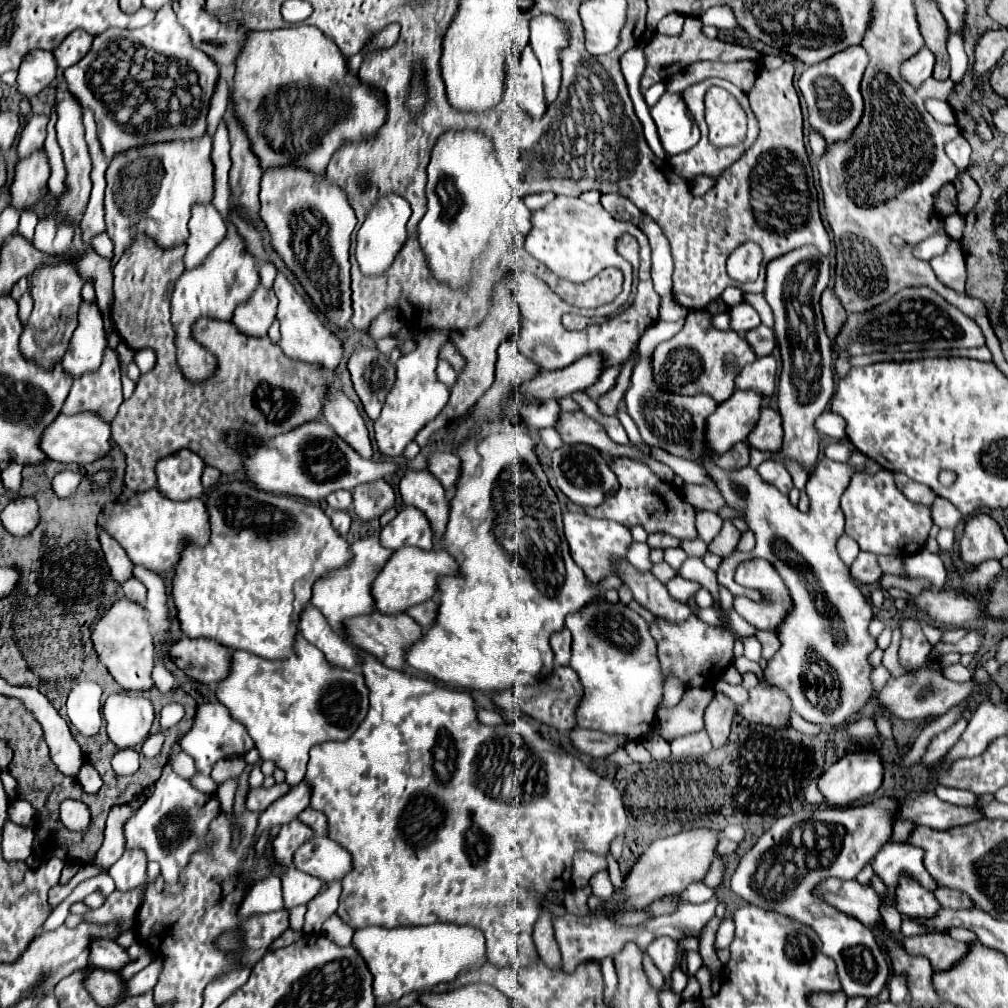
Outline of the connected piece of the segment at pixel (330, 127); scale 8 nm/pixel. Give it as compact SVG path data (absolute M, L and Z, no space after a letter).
M301 25L249 33L235 63L237 79L233 79L231 91L233 113L245 127L251 149L259 157L263 169L295 165L311 171L313 175L323 175L335 149L339 149L345 141L371 137L373 131L383 125L387 115L381 93L377 97L375 89L371 91L371 87L361 83L357 75L351 75L345 63L345 55L341 59L341 51L335 47L335 43L315 27Z

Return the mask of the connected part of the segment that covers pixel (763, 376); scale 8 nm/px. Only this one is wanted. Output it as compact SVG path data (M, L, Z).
M769 355L747 365L735 379L735 389L741 391L751 389L759 393L767 403L775 391L775 379L777 379L777 361L773 355Z

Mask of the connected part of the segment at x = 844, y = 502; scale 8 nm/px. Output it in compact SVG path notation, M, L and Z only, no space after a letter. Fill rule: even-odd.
M882 469L877 475L857 473L851 485L841 497L841 509L845 513L845 533L853 537L861 551L873 555L893 555L903 557L907 545L915 543L915 553L925 547L929 531L933 527L931 505L909 501L895 485L893 473Z

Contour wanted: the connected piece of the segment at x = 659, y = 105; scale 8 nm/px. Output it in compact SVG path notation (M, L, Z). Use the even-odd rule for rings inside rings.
M669 91L651 107L651 117L659 129L659 139L667 155L679 155L699 141L699 129L687 115L681 95Z

